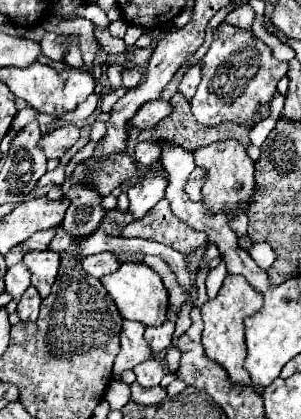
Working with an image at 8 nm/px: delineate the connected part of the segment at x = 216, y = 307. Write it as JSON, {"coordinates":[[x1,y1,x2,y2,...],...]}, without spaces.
{"coordinates":[[228,274,224,278,224,286,220,288,220,292,214,300,200,306,202,320,204,320,202,344,204,344,204,350,206,350,206,356,226,370,226,374,232,380,234,386,248,386,248,388,254,388,254,392,258,392,258,394,262,394,264,388,252,386,248,372,244,370,244,358,246,358,244,318,254,316,260,310,260,306,262,306,262,294,256,292,246,282,246,278,240,278,240,276,234,276,234,274]]}

